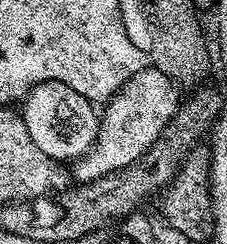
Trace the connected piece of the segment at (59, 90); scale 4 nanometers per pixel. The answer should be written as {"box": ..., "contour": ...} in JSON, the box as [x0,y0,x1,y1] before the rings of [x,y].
{"box":[22,82,100,164],"contour":[[[43,82],[31,90],[22,100],[22,117],[26,124],[26,132],[34,139],[34,144],[46,152],[56,162],[61,164],[71,163],[73,160],[82,157],[86,151],[96,143],[96,137],[100,131],[100,118],[97,107],[89,98],[82,96],[80,91],[70,88],[63,82]]]}

